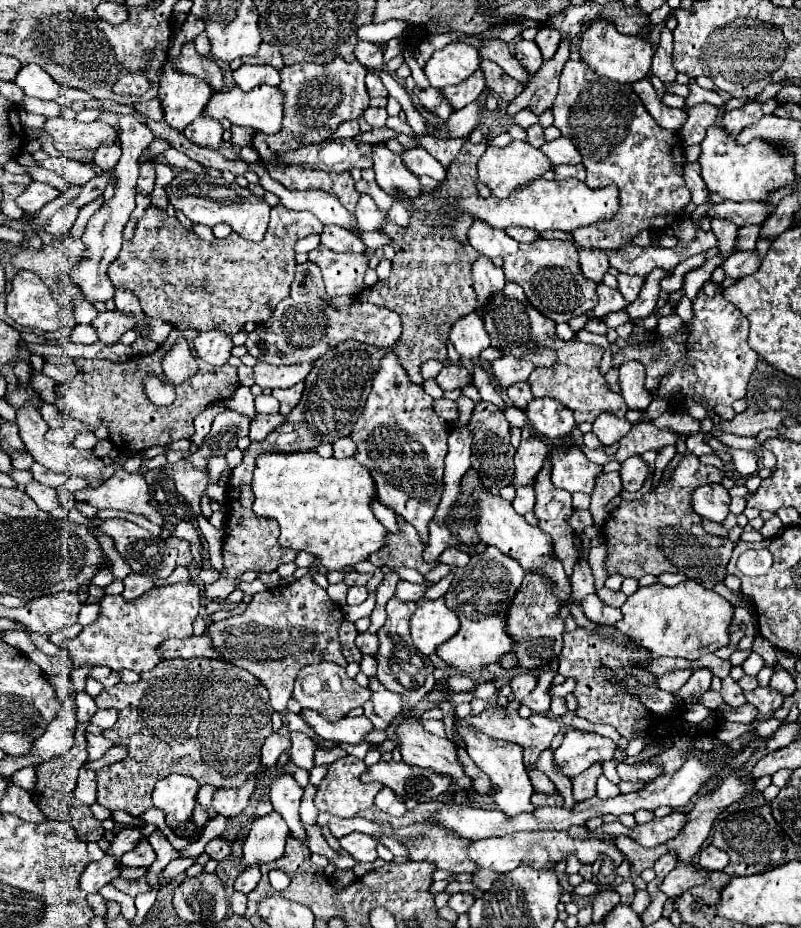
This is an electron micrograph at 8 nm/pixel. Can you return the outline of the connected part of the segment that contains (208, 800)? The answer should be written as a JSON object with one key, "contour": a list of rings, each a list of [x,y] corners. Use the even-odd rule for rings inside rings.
{"contour":[[[204,785],[199,788],[197,794],[197,802],[209,813],[210,819],[217,816],[217,813],[212,808],[212,797],[215,790],[211,785]]]}

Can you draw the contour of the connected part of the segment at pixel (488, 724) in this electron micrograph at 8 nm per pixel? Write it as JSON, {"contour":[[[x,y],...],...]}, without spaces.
{"contour":[[[507,707],[507,709],[499,709],[495,713],[479,713],[479,715],[469,715],[467,719],[461,719],[459,721],[461,725],[475,725],[479,731],[483,731],[485,735],[489,737],[495,737],[495,739],[503,739],[503,741],[509,741],[509,743],[517,743],[523,747],[525,751],[525,767],[527,769],[535,769],[537,767],[537,759],[539,755],[551,745],[551,739],[559,733],[559,723],[543,713],[533,713],[531,717],[527,719],[521,719],[517,709],[515,707]]]}

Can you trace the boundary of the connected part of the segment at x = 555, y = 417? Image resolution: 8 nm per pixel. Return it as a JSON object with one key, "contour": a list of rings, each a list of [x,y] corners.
{"contour":[[[551,397],[531,399],[529,405],[525,407],[525,413],[531,427],[549,439],[567,437],[577,425],[571,411]]]}

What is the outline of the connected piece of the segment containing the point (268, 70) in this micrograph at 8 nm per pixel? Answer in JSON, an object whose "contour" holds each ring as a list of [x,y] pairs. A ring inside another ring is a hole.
{"contour":[[[241,65],[237,71],[233,71],[233,77],[243,91],[249,91],[261,83],[275,85],[275,87],[281,83],[279,71],[271,65]]]}

